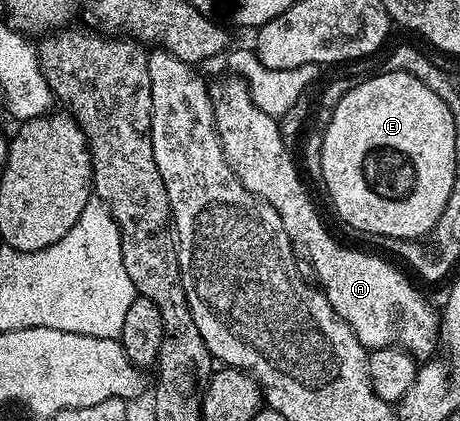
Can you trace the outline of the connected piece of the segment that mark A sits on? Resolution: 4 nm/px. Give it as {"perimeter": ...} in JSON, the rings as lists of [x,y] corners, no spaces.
{"perimeter":[[[237,76],[221,78],[217,83],[208,87],[209,98],[213,102],[213,115],[215,116],[215,126],[217,135],[221,141],[221,147],[225,153],[225,158],[231,164],[231,168],[239,180],[255,196],[259,196],[283,220],[283,228],[287,228],[290,238],[302,251],[307,252],[314,264],[315,272],[318,273],[317,282],[319,289],[327,296],[331,308],[335,308],[338,316],[355,332],[355,336],[369,350],[378,350],[384,346],[399,346],[403,350],[408,350],[414,358],[418,360],[428,360],[438,353],[439,339],[441,337],[441,320],[438,311],[433,311],[433,306],[409,283],[409,278],[401,270],[396,270],[388,257],[380,253],[368,254],[365,250],[352,250],[349,246],[344,246],[341,242],[336,242],[329,235],[329,230],[325,227],[323,219],[317,215],[317,210],[313,207],[311,192],[307,188],[298,185],[296,173],[290,166],[294,155],[290,147],[285,144],[282,129],[278,119],[272,118],[267,112],[263,112],[255,104],[251,96],[249,87]]]}

